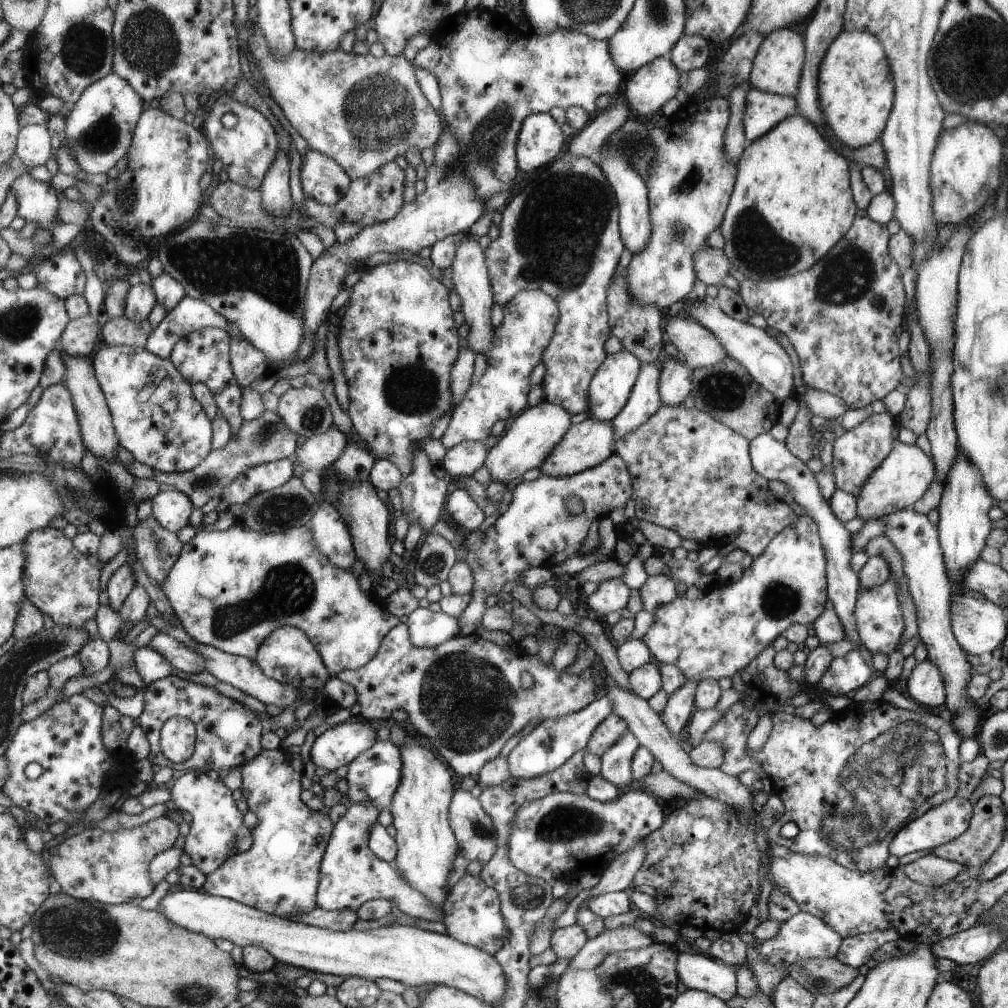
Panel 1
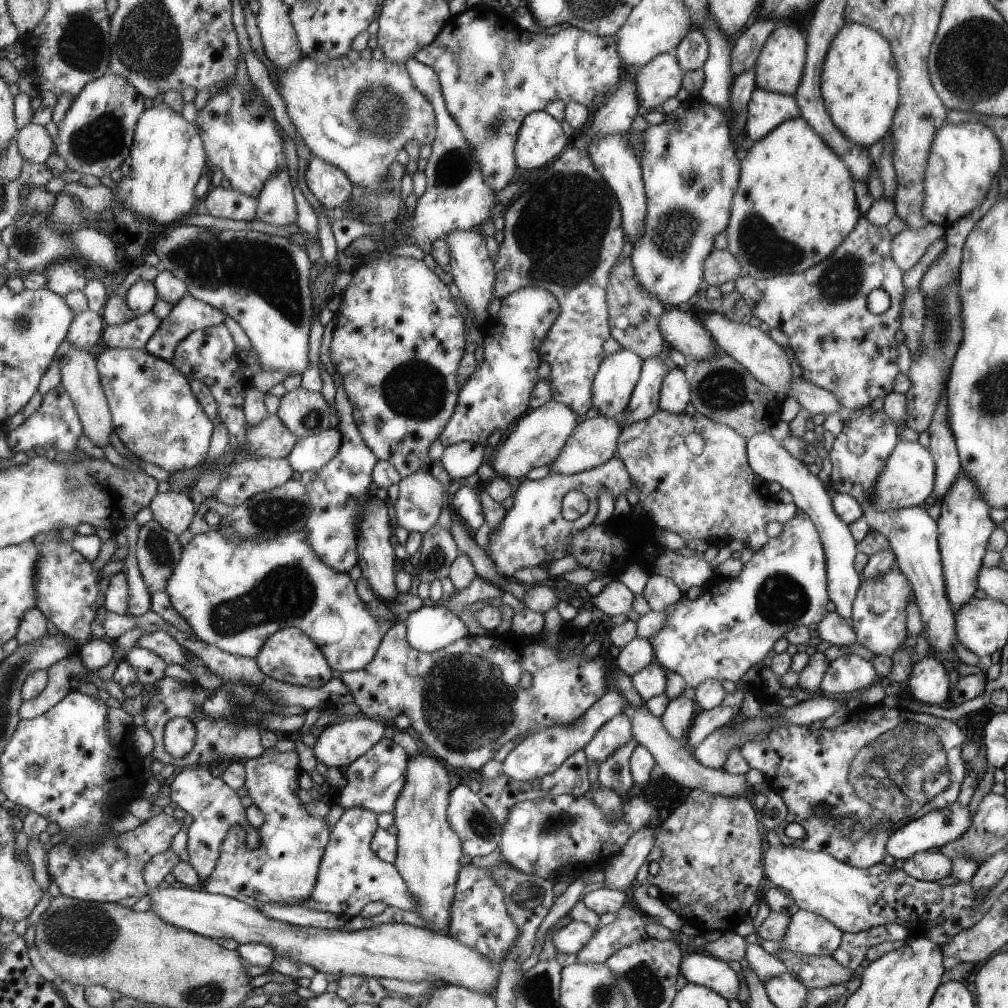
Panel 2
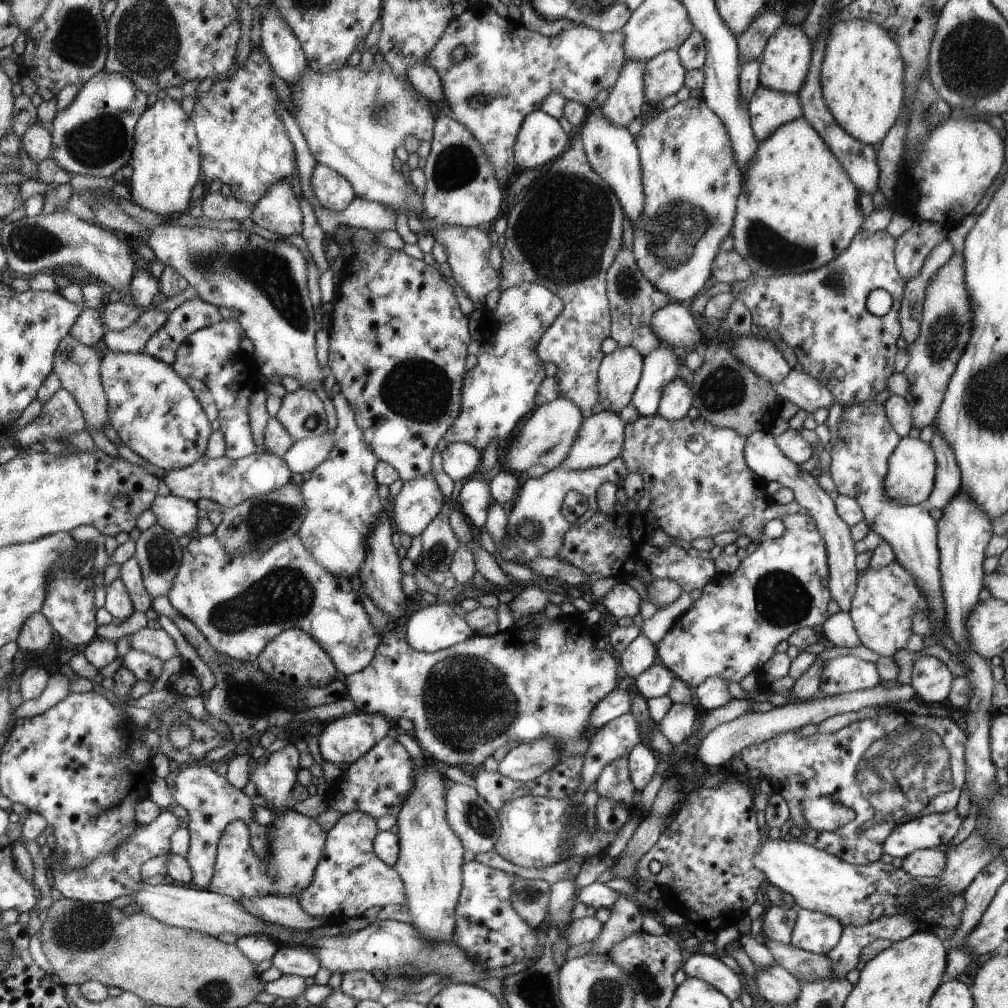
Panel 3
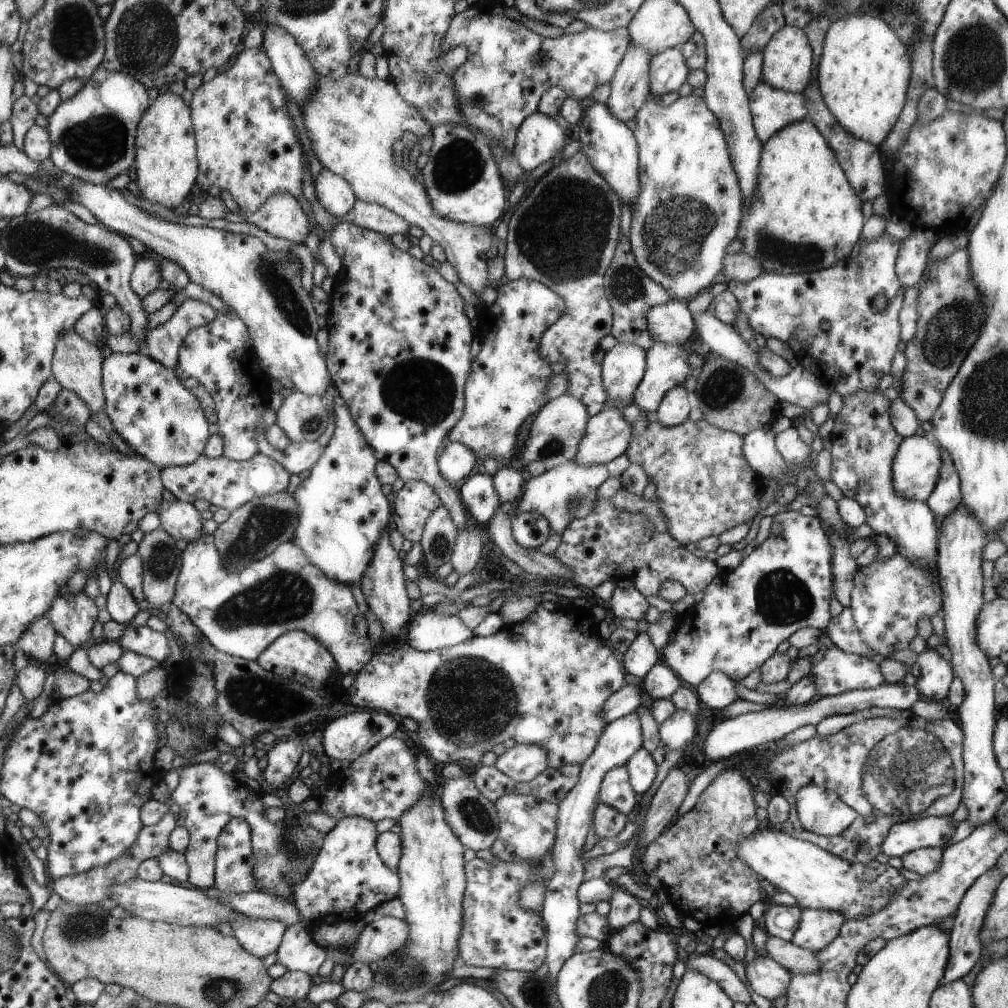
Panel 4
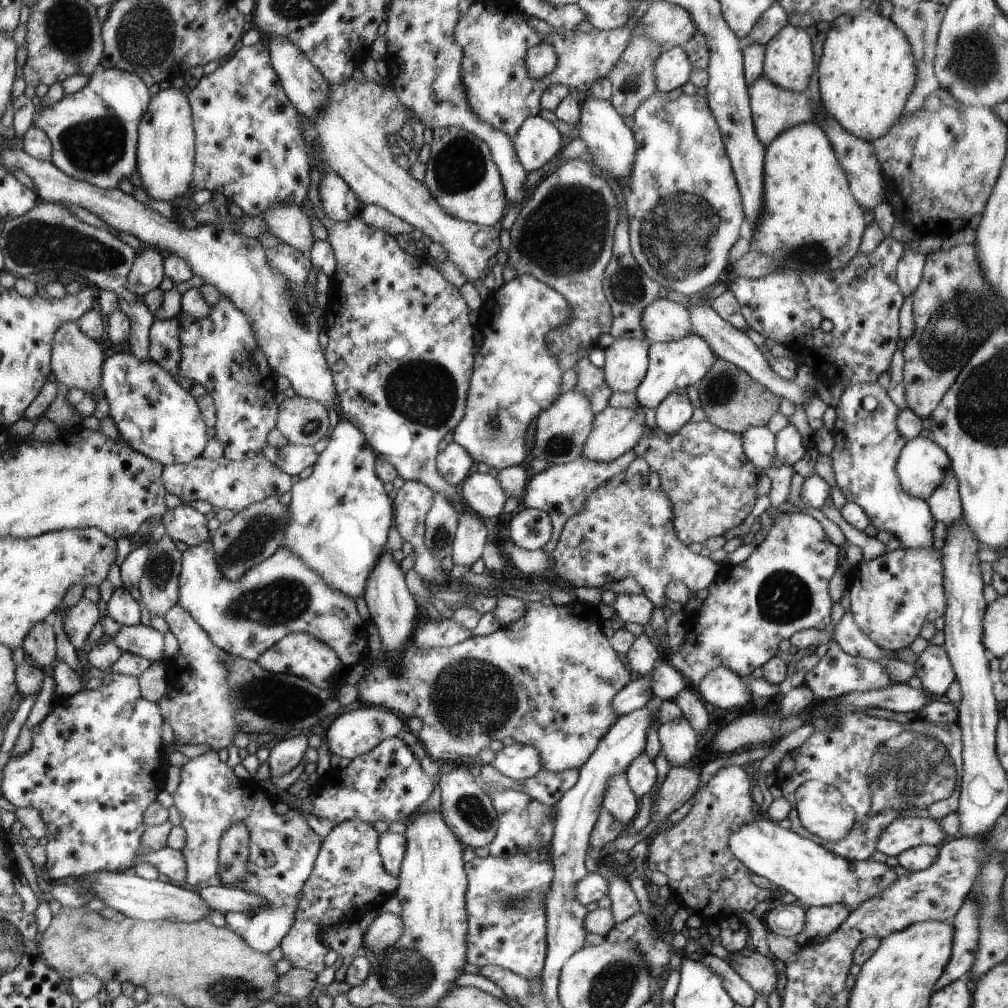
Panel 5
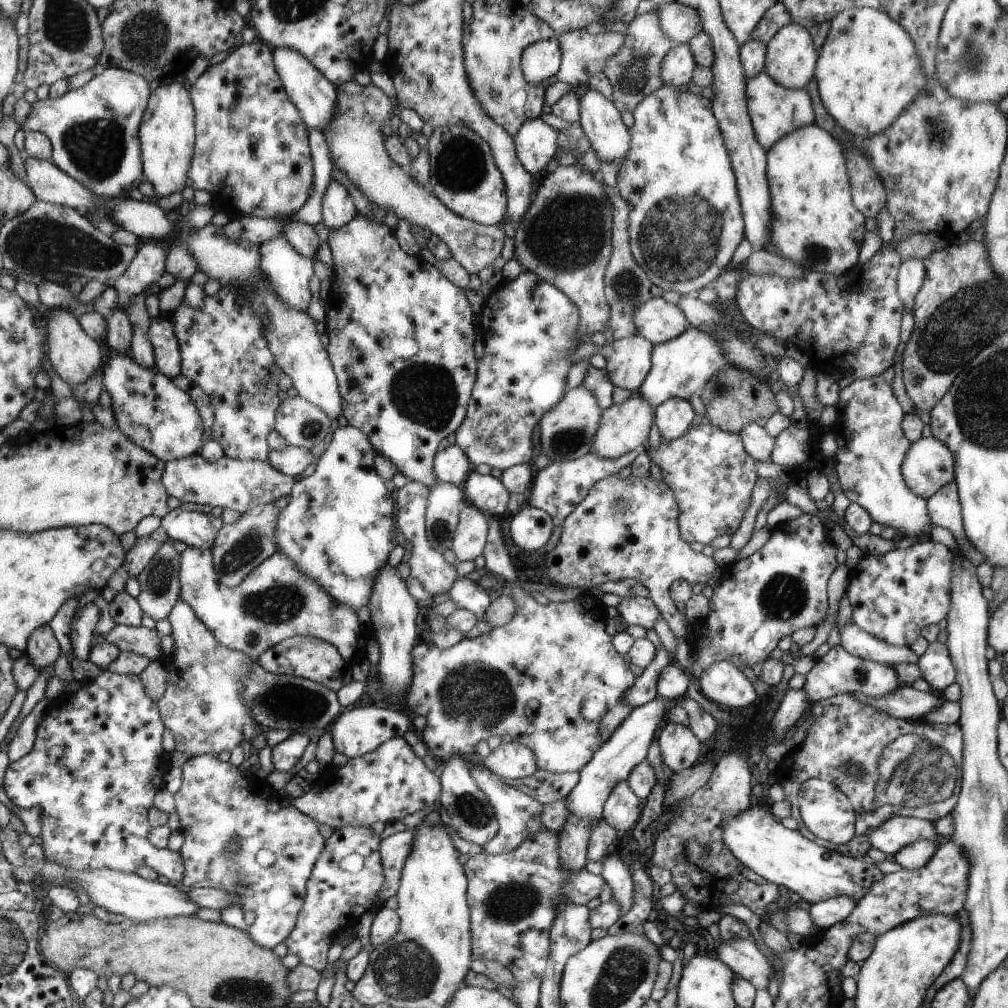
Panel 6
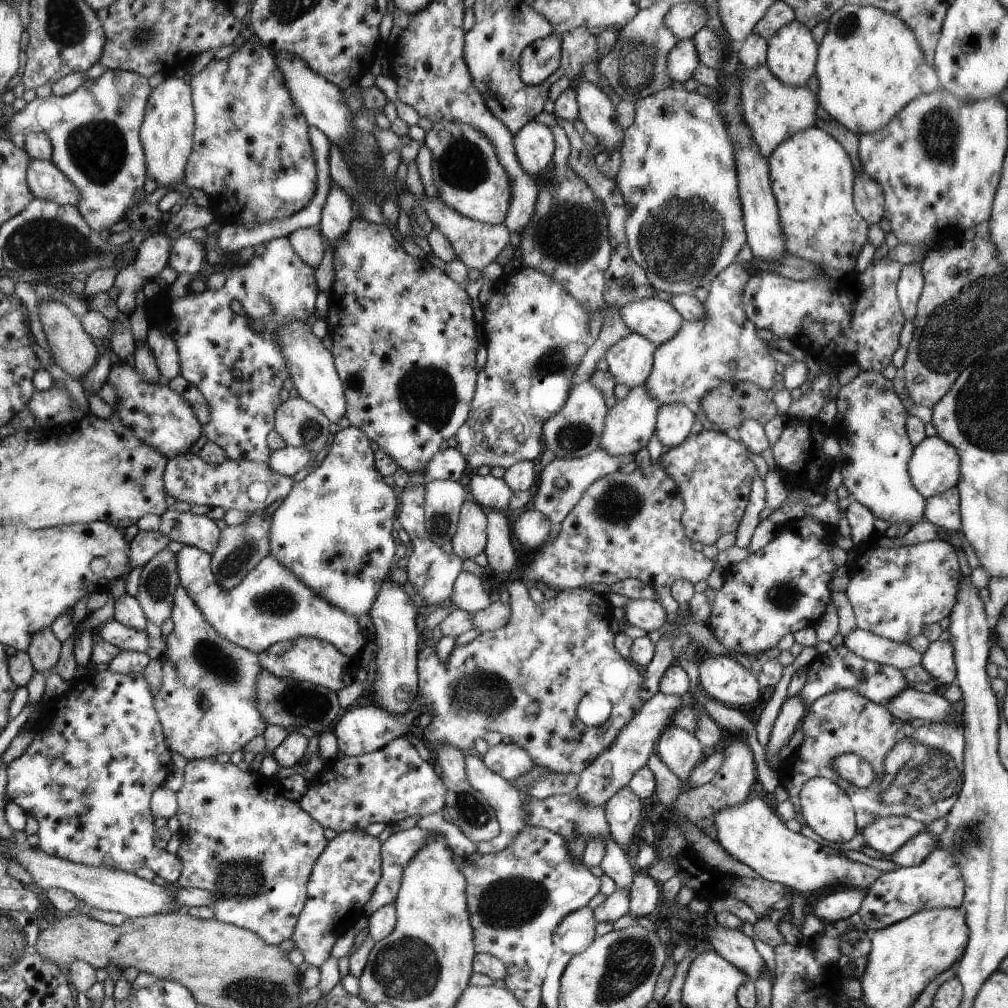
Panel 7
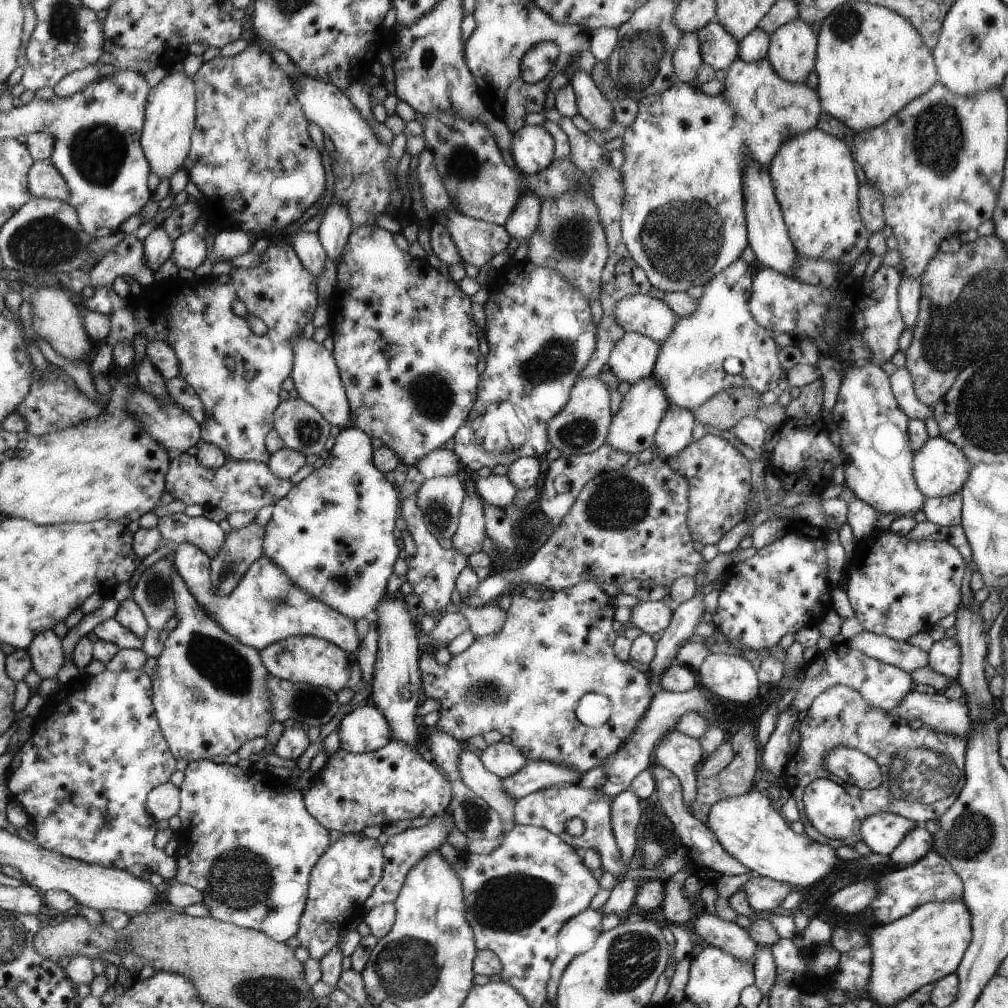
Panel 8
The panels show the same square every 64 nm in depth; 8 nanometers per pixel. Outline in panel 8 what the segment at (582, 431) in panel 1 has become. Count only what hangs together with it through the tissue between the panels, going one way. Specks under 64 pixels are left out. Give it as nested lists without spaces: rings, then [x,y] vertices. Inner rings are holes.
[[[653,374],[648,378],[642,378],[636,384],[631,384],[630,389],[623,396],[623,402],[620,402],[620,410],[614,412],[612,416],[611,428],[608,430],[606,440],[608,446],[626,454],[639,454],[642,450],[650,448],[654,443],[660,420],[670,406],[664,388]]]

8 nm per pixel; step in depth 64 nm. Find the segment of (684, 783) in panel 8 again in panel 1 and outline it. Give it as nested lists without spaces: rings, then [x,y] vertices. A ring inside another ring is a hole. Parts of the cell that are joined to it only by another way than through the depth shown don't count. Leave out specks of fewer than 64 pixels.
[[[686,680],[682,686],[676,688],[666,702],[663,710],[664,724],[672,733],[679,734],[680,730],[690,721],[698,682]]]

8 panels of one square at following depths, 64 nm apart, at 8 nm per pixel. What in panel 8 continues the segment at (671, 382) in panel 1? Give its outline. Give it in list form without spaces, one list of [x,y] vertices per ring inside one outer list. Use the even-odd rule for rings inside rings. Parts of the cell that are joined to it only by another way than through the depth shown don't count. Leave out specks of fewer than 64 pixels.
[[[671,405],[664,412],[655,434],[656,450],[662,458],[668,459],[682,452],[693,441],[692,430],[696,426],[693,411]]]

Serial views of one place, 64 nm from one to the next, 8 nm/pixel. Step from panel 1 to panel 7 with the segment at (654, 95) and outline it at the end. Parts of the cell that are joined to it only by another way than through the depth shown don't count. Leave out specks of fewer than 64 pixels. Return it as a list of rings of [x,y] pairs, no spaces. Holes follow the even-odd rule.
[[[694,38],[680,39],[676,47],[668,54],[669,75],[673,82],[684,83],[695,77],[695,71],[701,66],[697,44]]]

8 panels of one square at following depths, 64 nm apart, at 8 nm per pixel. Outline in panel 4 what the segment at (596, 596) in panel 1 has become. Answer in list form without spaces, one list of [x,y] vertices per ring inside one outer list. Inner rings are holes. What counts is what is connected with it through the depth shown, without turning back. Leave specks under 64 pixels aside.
[[[620,586],[615,588],[612,597],[604,605],[621,620],[632,618],[636,621],[645,618],[646,610],[650,606],[646,597],[635,587],[620,588]]]

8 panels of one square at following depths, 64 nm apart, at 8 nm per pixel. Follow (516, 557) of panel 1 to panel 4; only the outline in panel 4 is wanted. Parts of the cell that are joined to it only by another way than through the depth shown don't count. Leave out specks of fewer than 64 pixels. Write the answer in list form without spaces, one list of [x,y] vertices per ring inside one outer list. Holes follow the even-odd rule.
[[[624,453],[612,460],[612,462],[608,462],[608,464],[582,466],[582,464],[568,461],[555,466],[539,476],[531,477],[523,485],[521,498],[515,503],[515,509],[511,515],[534,511],[542,514],[550,524],[551,533],[548,540],[544,544],[540,544],[538,548],[534,548],[534,550],[538,550],[538,552],[545,555],[553,555],[558,552],[558,548],[562,544],[563,532],[571,524],[571,521],[574,521],[575,518],[584,518],[584,516],[588,516],[592,512],[600,485],[610,477],[621,477],[630,464],[628,454]],[[569,500],[578,500],[580,504],[572,508],[570,506],[572,502],[569,502]]]

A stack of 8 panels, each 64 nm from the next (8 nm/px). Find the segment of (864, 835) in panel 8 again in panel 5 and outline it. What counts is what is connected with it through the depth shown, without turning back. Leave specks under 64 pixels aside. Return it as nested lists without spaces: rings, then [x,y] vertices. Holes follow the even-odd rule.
[[[913,814],[895,818],[878,834],[876,850],[886,856],[897,857],[904,850],[920,845],[941,846],[950,837],[941,827],[940,820],[916,817]]]

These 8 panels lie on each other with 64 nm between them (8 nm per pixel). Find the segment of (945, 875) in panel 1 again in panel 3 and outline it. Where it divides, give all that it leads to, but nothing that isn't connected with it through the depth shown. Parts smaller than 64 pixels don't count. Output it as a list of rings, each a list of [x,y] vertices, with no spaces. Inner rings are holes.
[[[943,848],[915,850],[903,858],[903,869],[914,877],[940,876],[946,865],[947,855]]]

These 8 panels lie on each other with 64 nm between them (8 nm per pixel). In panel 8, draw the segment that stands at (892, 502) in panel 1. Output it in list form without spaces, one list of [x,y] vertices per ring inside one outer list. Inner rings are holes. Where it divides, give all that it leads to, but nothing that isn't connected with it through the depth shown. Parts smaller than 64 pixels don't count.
[[[938,436],[928,438],[926,444],[920,450],[915,451],[912,472],[915,474],[916,486],[919,486],[927,497],[944,497],[961,492],[964,482],[967,482],[970,476],[970,462],[959,446]]]

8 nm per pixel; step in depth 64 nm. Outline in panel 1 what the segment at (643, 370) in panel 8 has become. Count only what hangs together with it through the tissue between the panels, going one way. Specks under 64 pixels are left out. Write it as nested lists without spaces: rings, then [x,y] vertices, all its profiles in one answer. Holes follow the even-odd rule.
[[[622,349],[615,354],[607,354],[604,362],[599,366],[598,372],[591,381],[588,392],[588,419],[596,422],[608,422],[623,410],[627,404],[628,398],[631,398],[632,389],[636,380],[639,378],[639,372],[643,364],[635,354],[630,354],[627,350]]]

